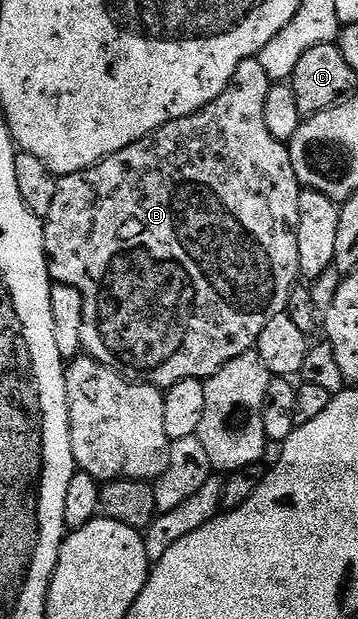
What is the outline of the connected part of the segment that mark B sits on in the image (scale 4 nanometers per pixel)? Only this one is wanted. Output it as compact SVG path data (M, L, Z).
M259 57L242 60L228 87L198 112L159 126L142 140L114 152L82 172L56 178L54 200L50 204L50 212L42 222L48 277L53 283L69 286L80 293L80 345L83 353L106 364L129 382L147 382L149 386L167 388L182 380L212 378L230 360L253 349L258 336L262 336L262 328L266 328L271 318L285 313L288 309L288 293L297 285L300 272L294 223L298 216L298 196L302 187L294 176L287 145L270 136L266 128L264 109L269 85L270 79L266 72L262 72Z

